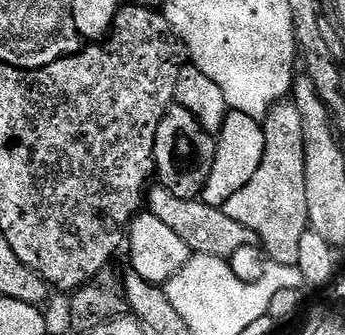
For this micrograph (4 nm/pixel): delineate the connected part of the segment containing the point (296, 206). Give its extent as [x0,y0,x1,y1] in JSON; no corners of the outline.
[224,102,310,266]

